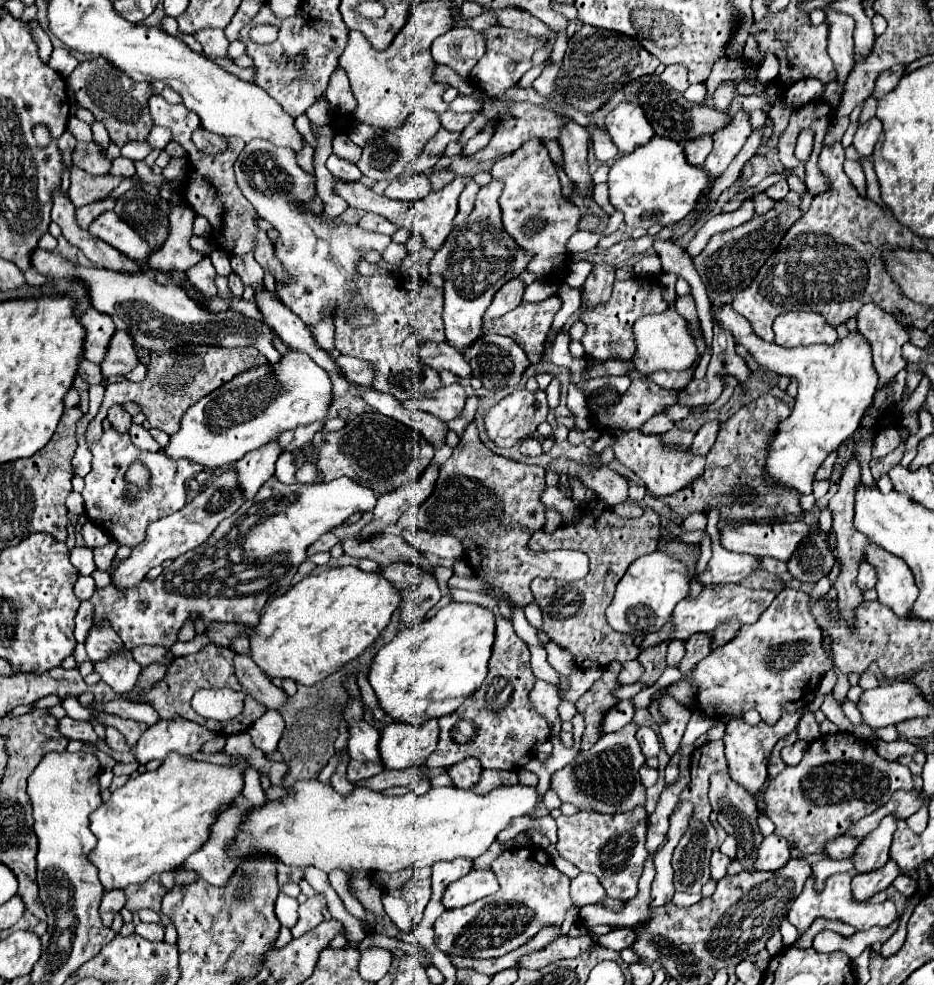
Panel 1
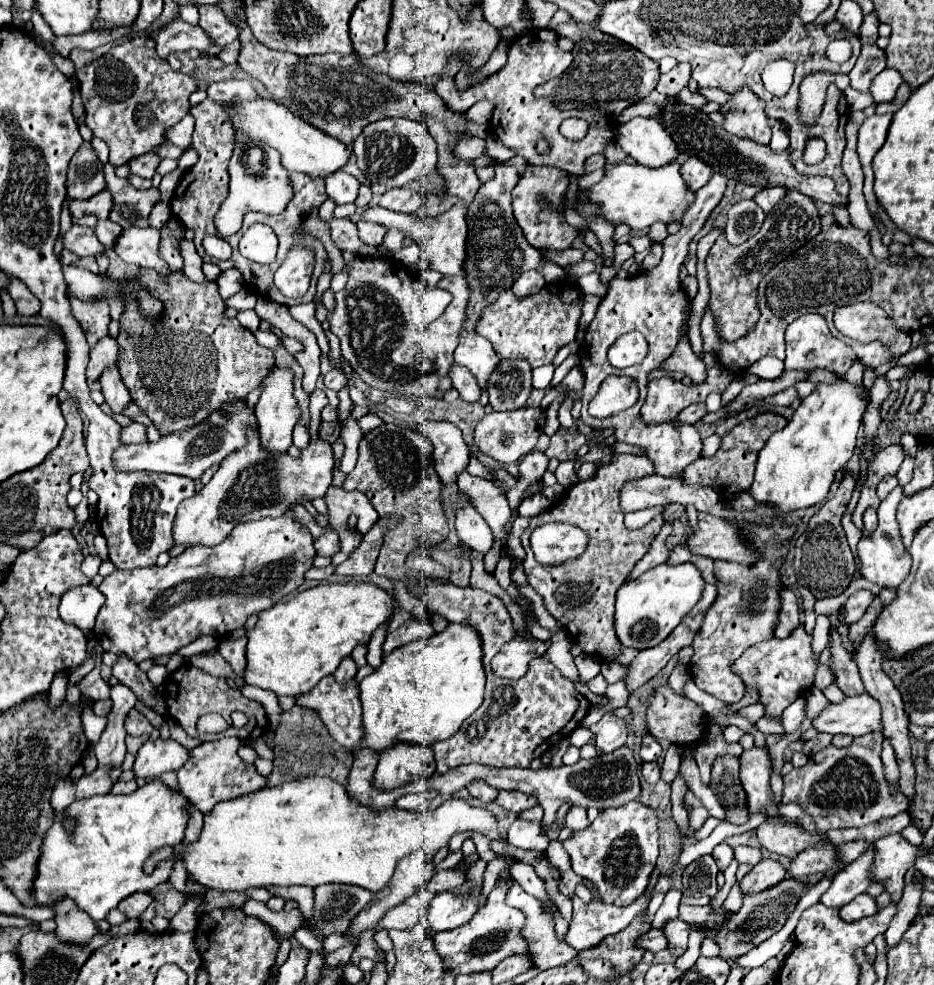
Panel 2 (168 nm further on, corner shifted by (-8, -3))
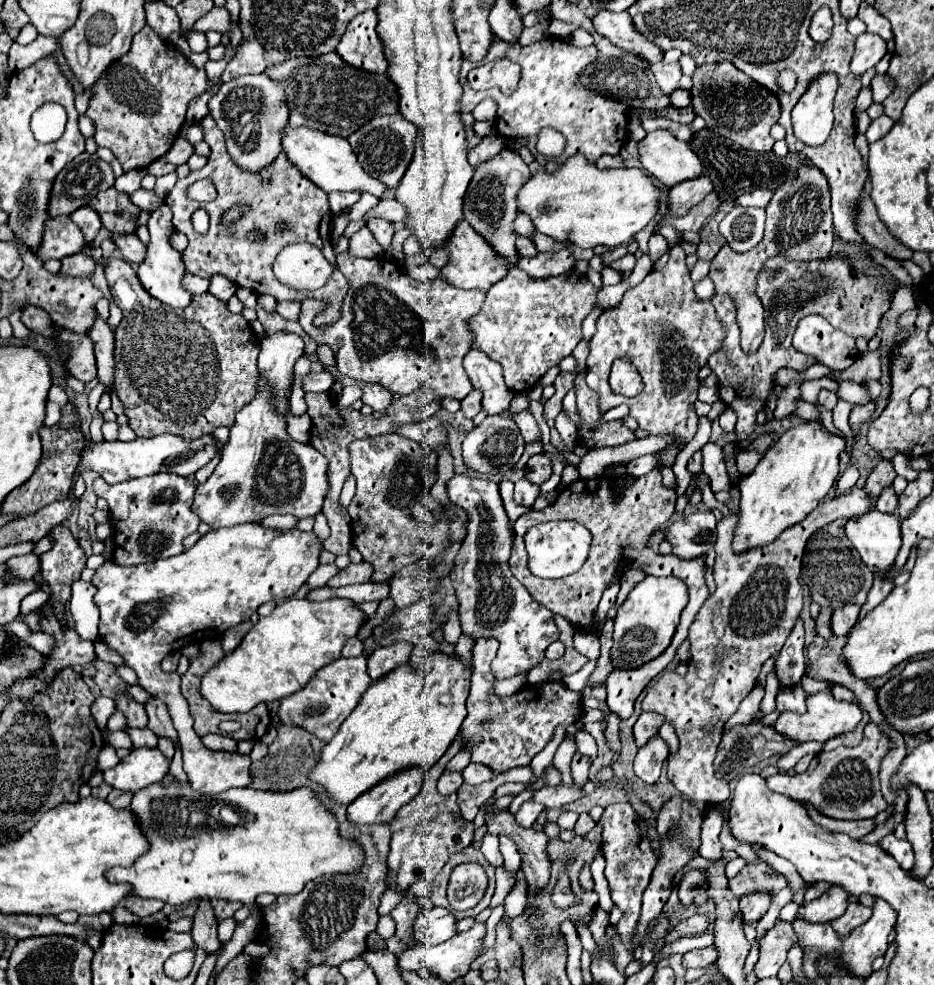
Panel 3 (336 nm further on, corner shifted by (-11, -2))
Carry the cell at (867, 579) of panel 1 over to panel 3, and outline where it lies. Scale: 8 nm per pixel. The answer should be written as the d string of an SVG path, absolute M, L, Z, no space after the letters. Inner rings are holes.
M844 605L832 615L832 631L834 635L848 635L848 631L856 625L860 613L860 605Z

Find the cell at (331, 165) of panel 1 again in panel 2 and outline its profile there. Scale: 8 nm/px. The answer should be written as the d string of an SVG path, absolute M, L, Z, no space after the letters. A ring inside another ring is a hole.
M343 170L331 174L327 180L327 196L335 202L335 204L349 204L355 202L357 198L357 190L359 190L359 182L357 178L345 174Z

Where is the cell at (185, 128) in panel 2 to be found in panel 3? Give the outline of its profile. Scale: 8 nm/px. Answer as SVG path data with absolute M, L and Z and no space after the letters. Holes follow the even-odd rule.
M184 123L180 135L182 135L186 141L190 141L192 145L198 143L198 141L202 141L202 131L200 131L200 125L196 125L196 123L192 123L192 125Z

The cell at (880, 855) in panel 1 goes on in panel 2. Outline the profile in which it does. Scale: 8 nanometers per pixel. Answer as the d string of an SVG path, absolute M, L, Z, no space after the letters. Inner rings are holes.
M873 846L833 878L829 890L819 898L819 902L829 908L841 908L849 904L855 896L863 894L873 884L871 864L873 864Z

